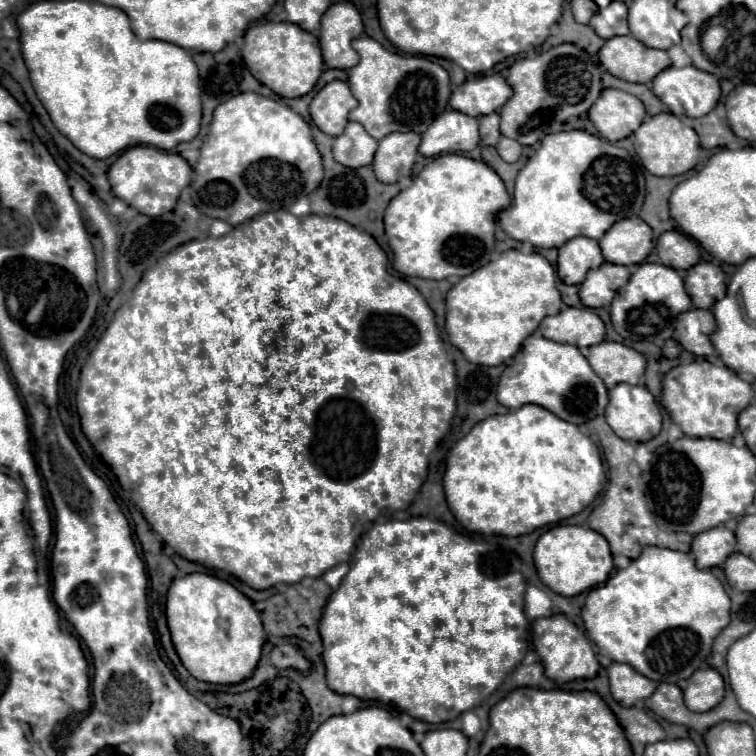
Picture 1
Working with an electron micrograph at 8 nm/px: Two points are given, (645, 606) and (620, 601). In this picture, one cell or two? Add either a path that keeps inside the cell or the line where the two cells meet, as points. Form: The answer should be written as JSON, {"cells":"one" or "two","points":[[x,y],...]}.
{"cells":"one","points":[[622,600]]}

